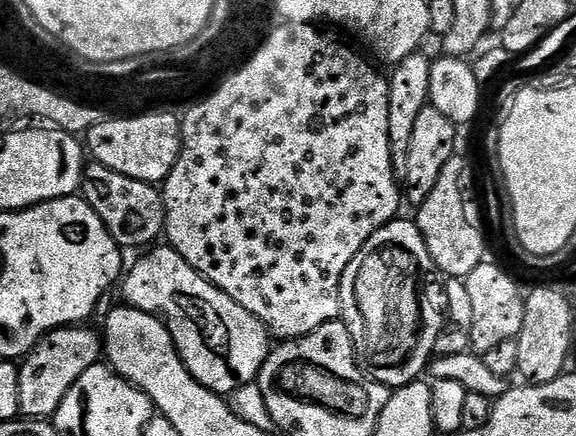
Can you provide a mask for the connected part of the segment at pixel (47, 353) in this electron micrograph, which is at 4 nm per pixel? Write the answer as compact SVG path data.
M83 324L66 325L56 329L33 347L28 356L19 362L18 399L20 412L28 419L55 418L66 391L78 383L78 375L94 367L102 357L102 337L92 329L84 329Z

